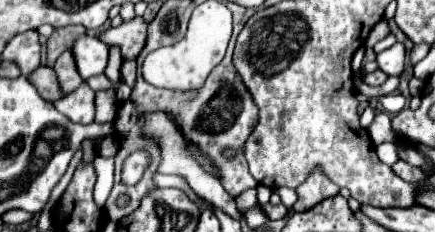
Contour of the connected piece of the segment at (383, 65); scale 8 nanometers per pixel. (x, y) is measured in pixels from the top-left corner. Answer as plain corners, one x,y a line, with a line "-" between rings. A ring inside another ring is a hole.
396,42
394,46
382,50
376,56
378,68
382,72
386,72
388,76
400,76
402,70
404,70
404,60
406,60
406,48
404,48
402,42

